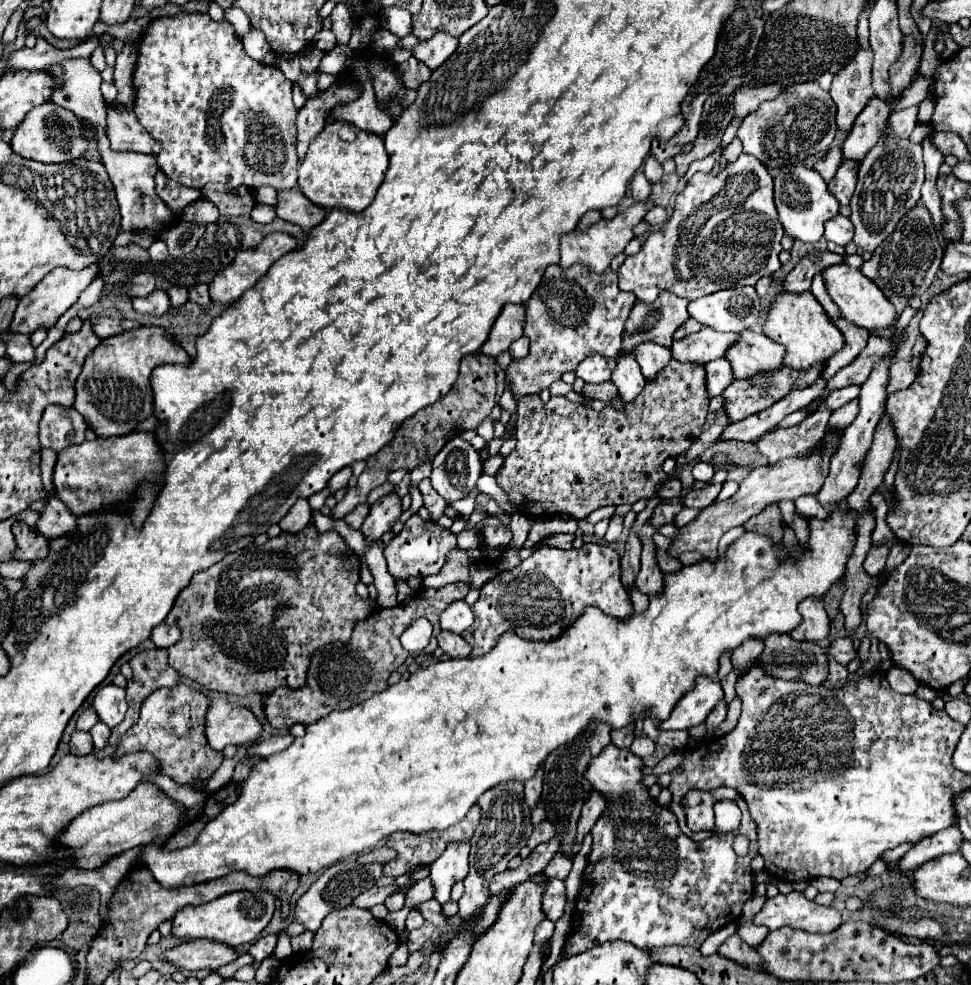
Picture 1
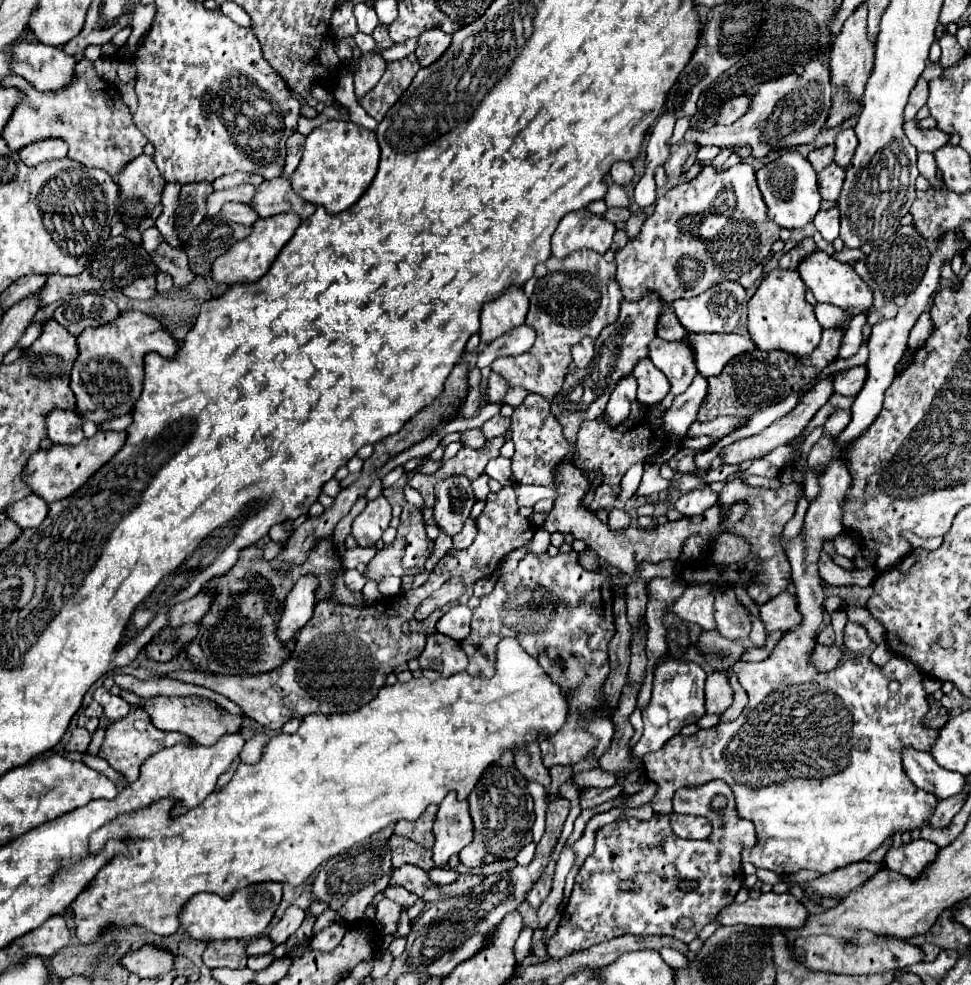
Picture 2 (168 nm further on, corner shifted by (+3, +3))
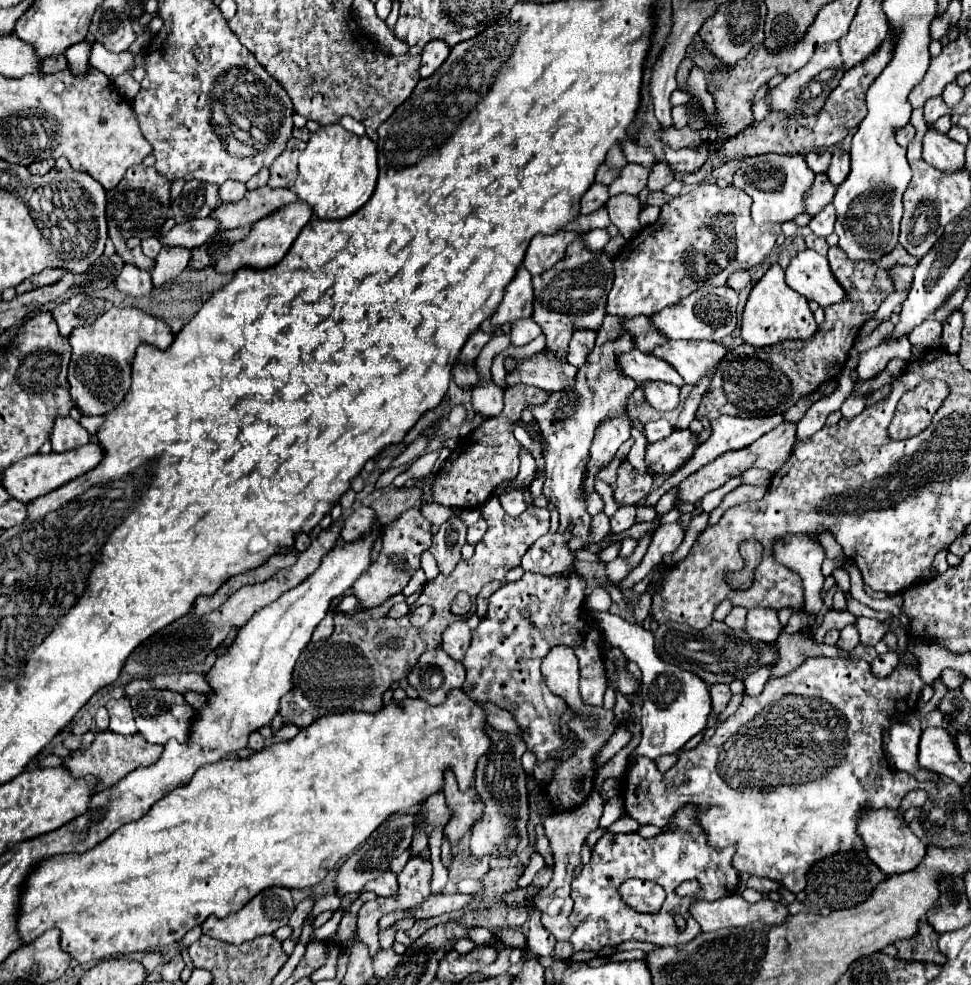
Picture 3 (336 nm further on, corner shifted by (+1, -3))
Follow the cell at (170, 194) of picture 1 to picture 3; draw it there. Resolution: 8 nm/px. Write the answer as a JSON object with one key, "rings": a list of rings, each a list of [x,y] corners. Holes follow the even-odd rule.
{"rings":[[[164,246],[156,256],[156,268],[152,272],[154,286],[162,286],[166,280],[176,278],[190,262],[190,250],[184,246]]]}

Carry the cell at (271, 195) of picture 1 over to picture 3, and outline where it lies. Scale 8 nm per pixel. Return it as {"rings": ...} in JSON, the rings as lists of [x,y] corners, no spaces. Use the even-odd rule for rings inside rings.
{"rings":[[[226,180],[220,186],[220,204],[230,204],[230,202],[240,202],[246,194],[246,184],[236,182],[236,180]]]}

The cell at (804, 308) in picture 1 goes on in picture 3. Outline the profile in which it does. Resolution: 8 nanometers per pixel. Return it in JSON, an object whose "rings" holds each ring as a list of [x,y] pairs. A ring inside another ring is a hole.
{"rings":[[[774,264],[752,288],[742,314],[742,340],[756,348],[774,346],[786,340],[810,340],[816,334],[816,320],[808,308],[808,300],[786,284],[784,270]]]}

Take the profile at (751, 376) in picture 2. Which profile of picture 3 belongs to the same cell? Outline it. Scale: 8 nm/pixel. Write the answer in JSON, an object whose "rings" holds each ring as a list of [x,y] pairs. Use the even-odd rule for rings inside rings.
{"rings":[[[840,246],[830,248],[828,262],[832,274],[848,294],[846,302],[826,308],[826,320],[822,326],[818,326],[818,332],[810,342],[782,342],[766,348],[742,344],[730,350],[730,354],[714,372],[710,388],[702,396],[702,402],[696,410],[698,420],[706,418],[712,424],[714,418],[724,414],[738,418],[764,418],[770,414],[780,414],[794,406],[802,396],[818,390],[820,384],[840,376],[854,338],[858,336],[864,322],[868,322],[878,310],[882,300],[894,292],[894,286],[888,270],[882,270],[872,262],[854,262],[846,258]],[[724,376],[728,376],[730,382],[724,382]]]}

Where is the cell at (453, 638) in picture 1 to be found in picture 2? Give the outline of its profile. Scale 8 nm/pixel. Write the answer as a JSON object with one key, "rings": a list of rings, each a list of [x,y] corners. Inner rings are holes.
{"rings":[[[436,632],[428,636],[426,648],[422,650],[418,662],[422,674],[428,680],[438,680],[466,670],[468,656],[464,654],[462,646],[456,640]]]}

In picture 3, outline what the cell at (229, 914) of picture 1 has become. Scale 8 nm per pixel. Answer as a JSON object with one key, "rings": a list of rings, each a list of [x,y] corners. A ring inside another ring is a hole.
{"rings":[[[288,888],[262,890],[262,894],[256,894],[242,910],[226,916],[226,918],[214,918],[214,916],[206,918],[206,922],[202,924],[202,934],[210,936],[210,938],[224,940],[228,944],[242,944],[246,940],[254,940],[258,936],[272,934],[280,926],[286,926],[292,910],[294,910],[294,902],[292,902]]]}

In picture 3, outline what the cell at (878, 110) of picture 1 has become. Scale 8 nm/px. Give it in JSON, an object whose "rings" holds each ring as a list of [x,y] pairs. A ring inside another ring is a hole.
{"rings":[[[834,150],[832,164],[828,168],[828,178],[834,186],[840,186],[846,180],[846,174],[850,172],[850,152],[848,150]]]}

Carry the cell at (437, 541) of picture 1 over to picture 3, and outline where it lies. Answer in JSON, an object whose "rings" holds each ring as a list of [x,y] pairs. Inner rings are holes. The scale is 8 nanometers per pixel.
{"rings":[[[418,508],[406,510],[398,520],[384,526],[384,548],[380,558],[354,582],[354,596],[360,600],[364,608],[380,606],[392,594],[402,592],[402,588],[410,582],[414,572],[420,568],[420,554],[432,544],[432,524],[422,516]]]}

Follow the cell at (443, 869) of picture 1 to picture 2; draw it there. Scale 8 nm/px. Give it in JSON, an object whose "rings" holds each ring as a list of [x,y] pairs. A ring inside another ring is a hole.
{"rings":[[[450,792],[438,806],[438,816],[434,822],[434,864],[442,866],[452,854],[472,842],[474,828],[468,810],[468,800],[458,800],[456,792]]]}

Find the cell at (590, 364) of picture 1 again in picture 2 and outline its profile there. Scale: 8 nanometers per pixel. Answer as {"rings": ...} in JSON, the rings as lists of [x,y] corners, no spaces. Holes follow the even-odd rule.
{"rings":[[[584,336],[574,348],[572,348],[572,360],[576,368],[586,368],[592,362],[594,356],[594,340],[590,336]]]}

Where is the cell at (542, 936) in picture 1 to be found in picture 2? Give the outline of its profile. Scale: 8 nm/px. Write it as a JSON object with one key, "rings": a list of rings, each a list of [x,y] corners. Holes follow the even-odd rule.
{"rings":[[[525,928],[523,931],[521,931],[514,946],[517,963],[521,963],[531,951],[533,932],[533,928]]]}

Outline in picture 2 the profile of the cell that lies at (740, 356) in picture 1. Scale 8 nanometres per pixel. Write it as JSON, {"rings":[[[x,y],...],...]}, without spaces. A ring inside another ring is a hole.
{"rings":[[[686,334],[686,340],[692,348],[696,370],[704,378],[720,374],[732,356],[756,348],[748,336],[740,334]]]}

